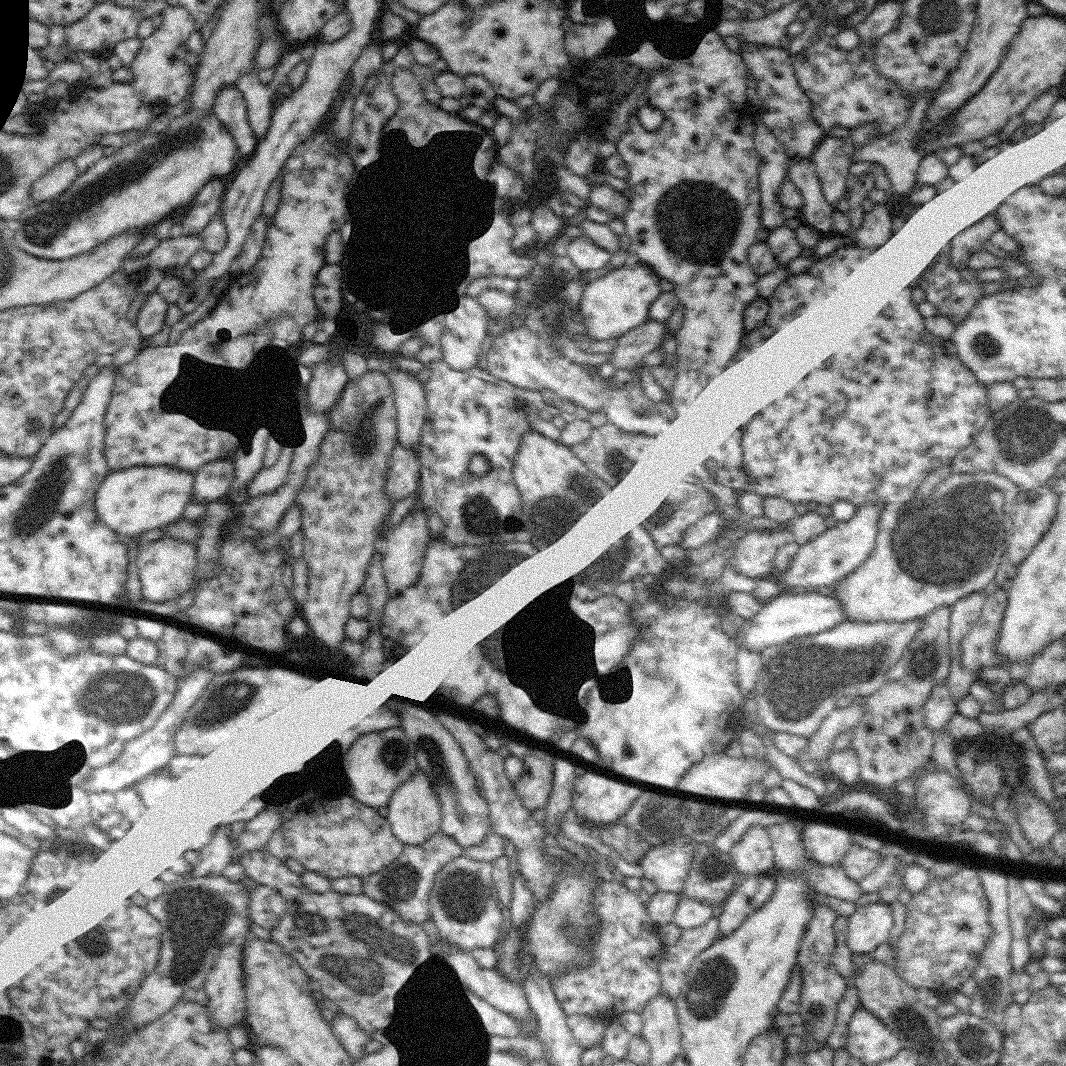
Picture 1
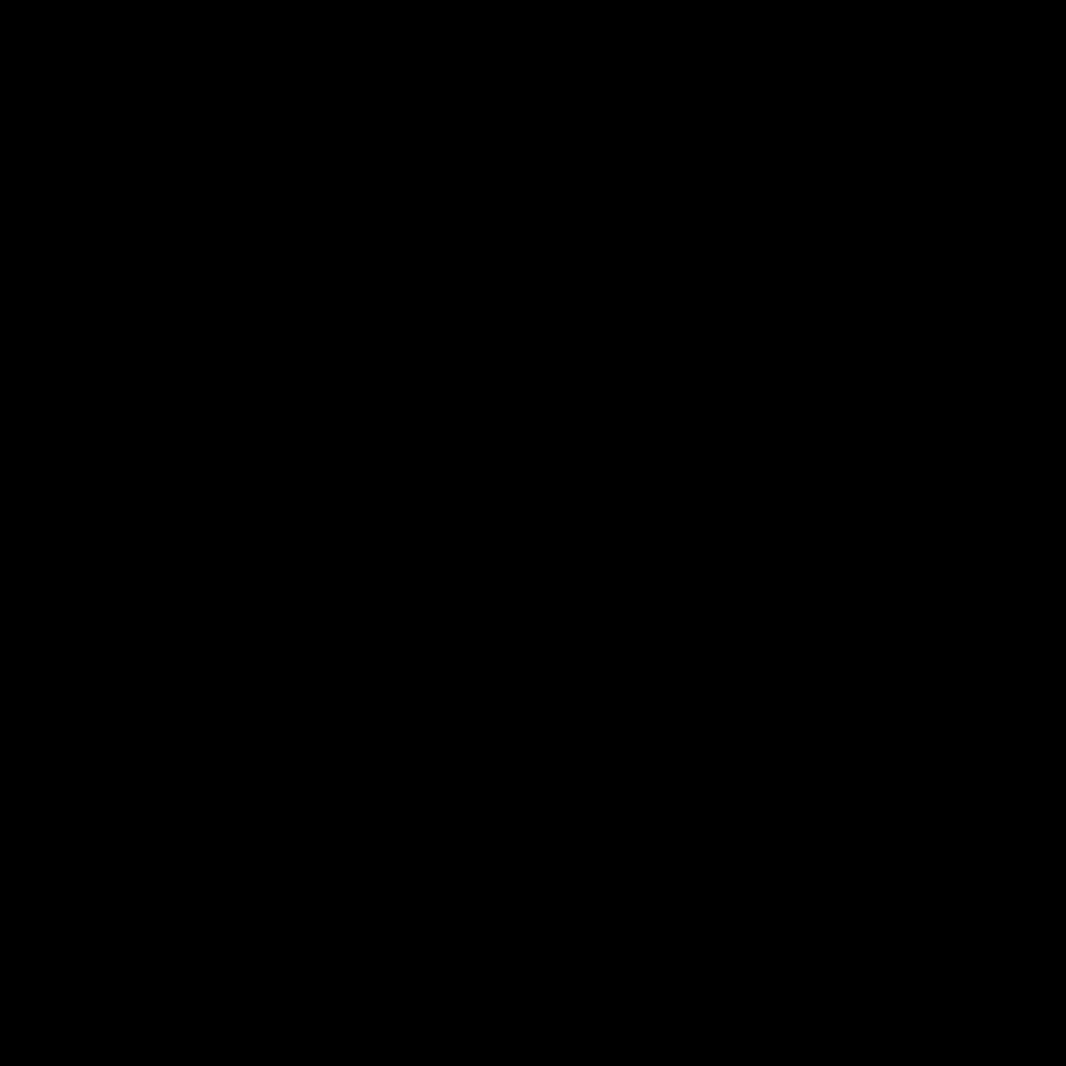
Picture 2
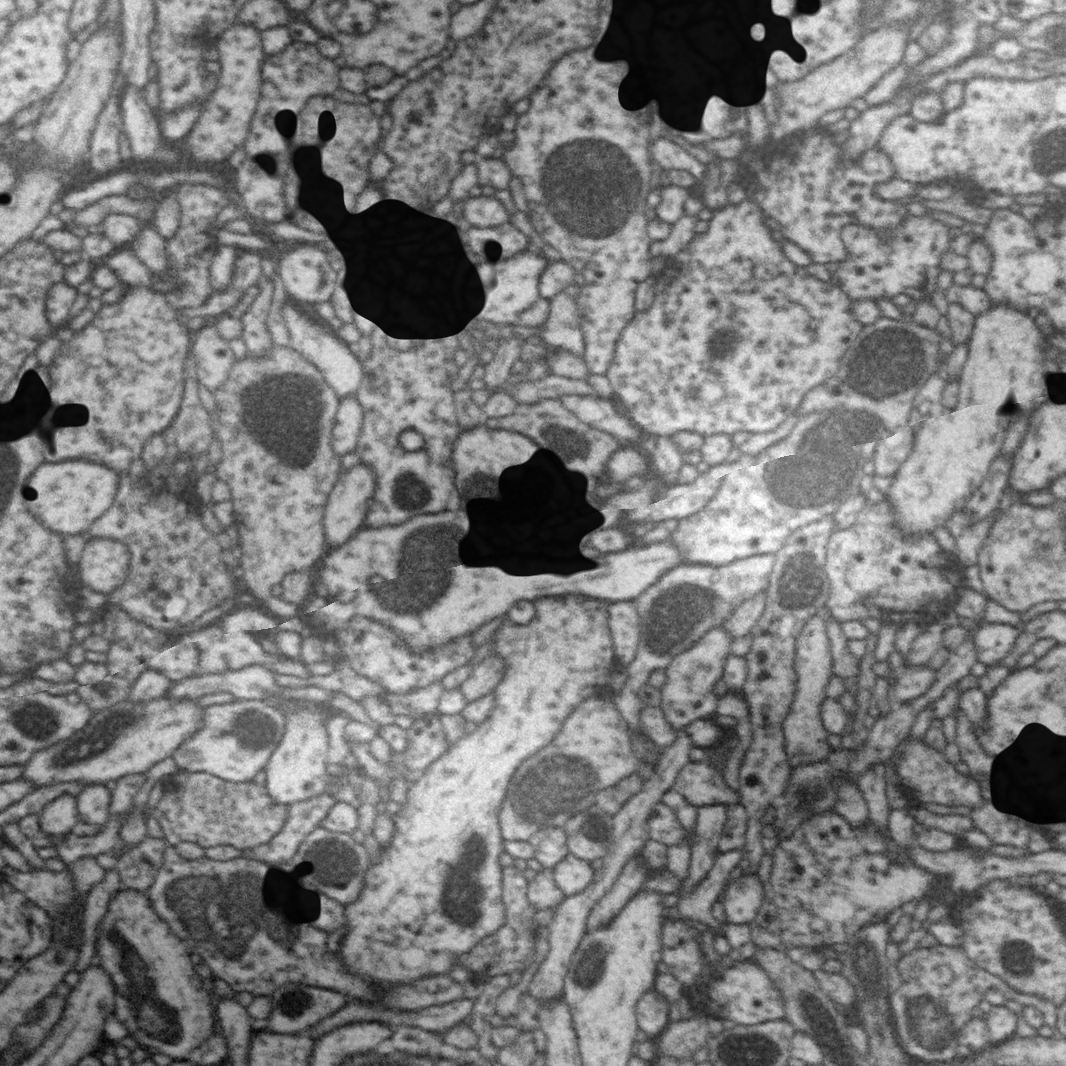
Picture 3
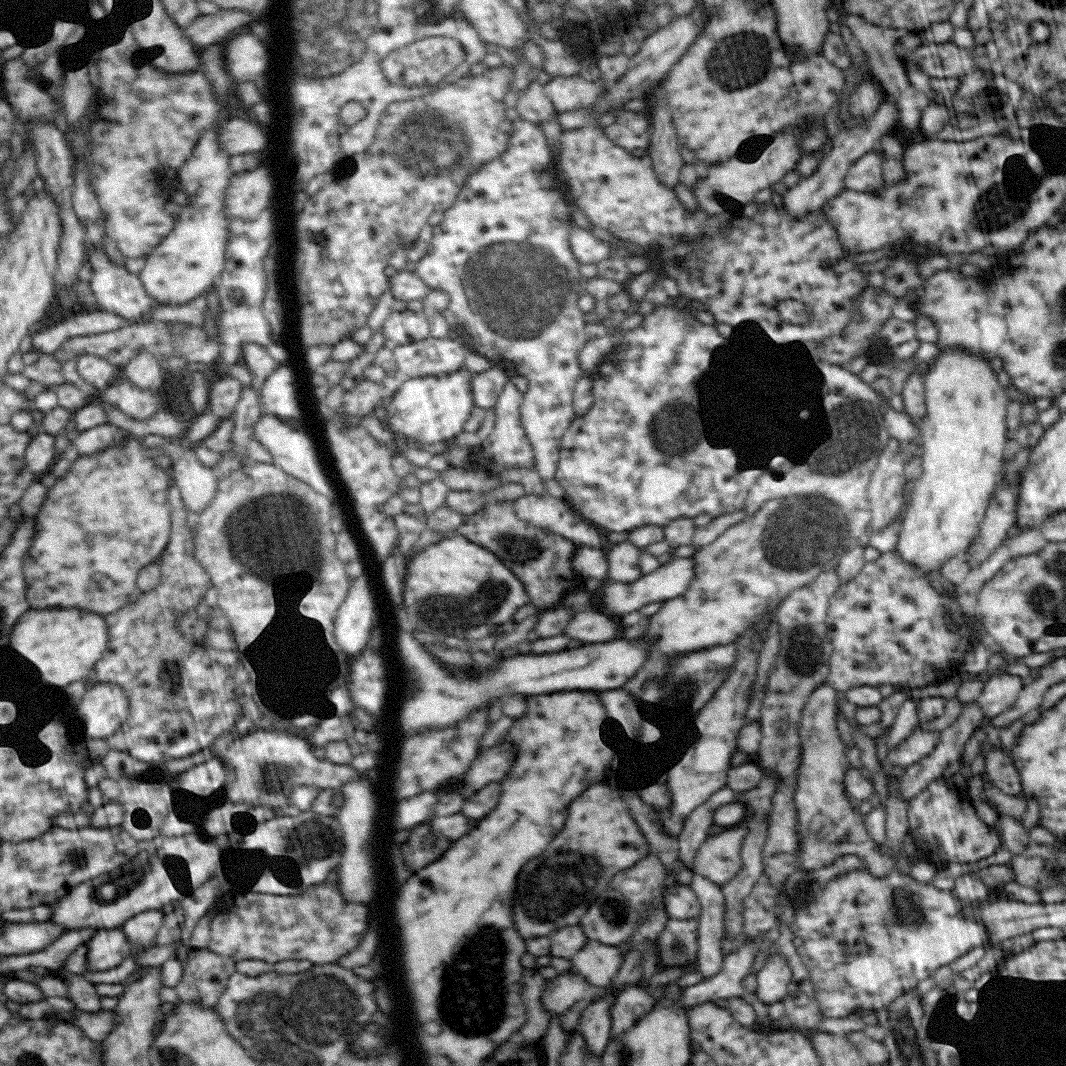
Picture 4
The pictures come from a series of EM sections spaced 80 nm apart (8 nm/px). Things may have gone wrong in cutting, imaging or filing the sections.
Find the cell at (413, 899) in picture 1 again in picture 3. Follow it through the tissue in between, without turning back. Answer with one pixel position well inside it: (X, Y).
(302, 818)

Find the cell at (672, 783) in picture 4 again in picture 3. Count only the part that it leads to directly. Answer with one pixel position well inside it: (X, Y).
(687, 694)

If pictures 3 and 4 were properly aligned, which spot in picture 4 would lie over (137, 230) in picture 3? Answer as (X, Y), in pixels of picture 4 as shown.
(108, 371)

